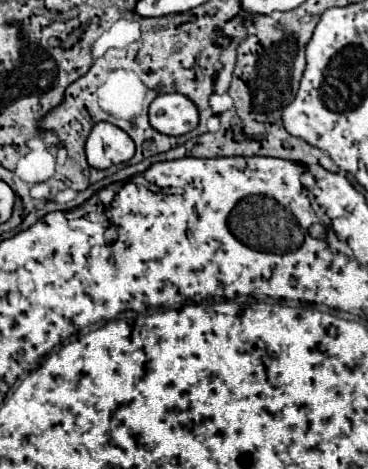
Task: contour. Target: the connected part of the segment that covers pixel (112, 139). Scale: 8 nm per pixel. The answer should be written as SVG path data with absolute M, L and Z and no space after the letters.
M99 122L93 126L85 148L87 162L93 168L109 168L131 160L135 154L135 142L131 136L109 122Z

